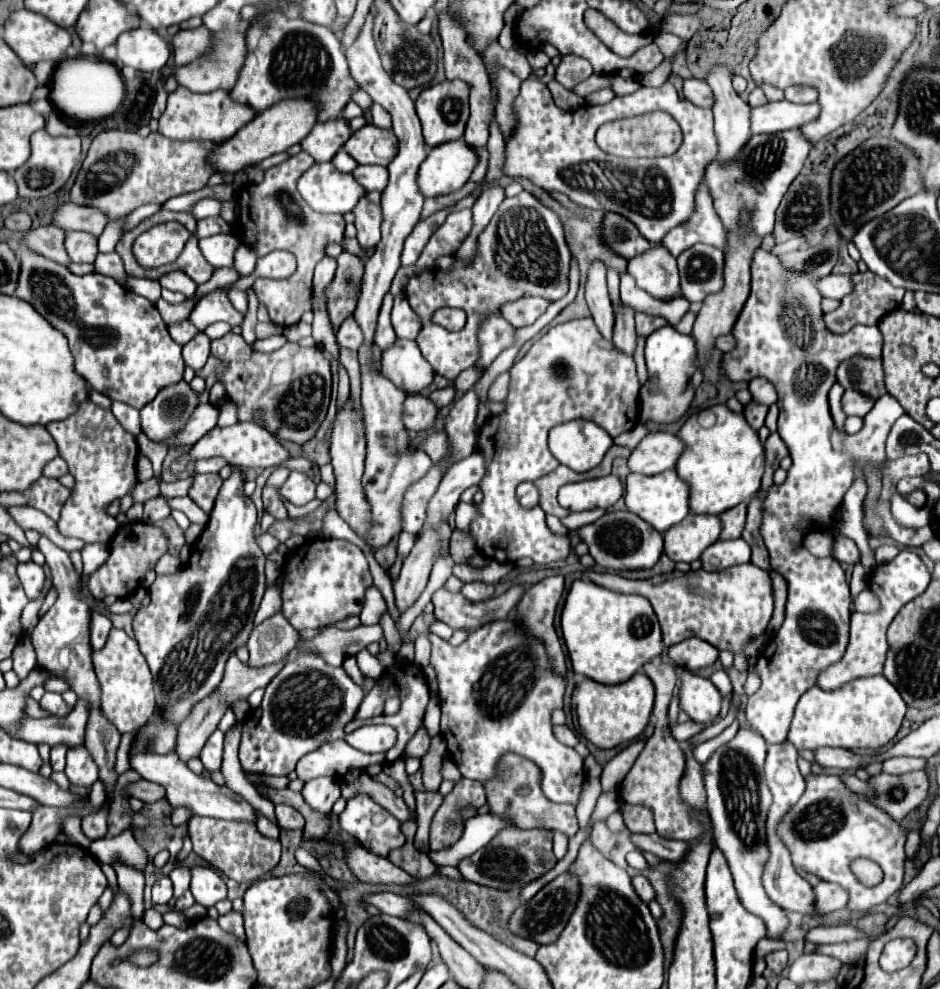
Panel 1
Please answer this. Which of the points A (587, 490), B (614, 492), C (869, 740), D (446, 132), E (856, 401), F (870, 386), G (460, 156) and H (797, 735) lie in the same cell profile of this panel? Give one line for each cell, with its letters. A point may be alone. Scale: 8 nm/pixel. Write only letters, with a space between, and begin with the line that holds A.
A B
C H
D
E
F
G

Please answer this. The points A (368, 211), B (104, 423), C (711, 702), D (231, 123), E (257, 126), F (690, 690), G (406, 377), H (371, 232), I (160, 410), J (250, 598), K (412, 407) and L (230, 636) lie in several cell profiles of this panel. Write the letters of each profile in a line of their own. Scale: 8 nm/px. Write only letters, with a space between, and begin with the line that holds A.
A H
B
C F
D
E
G
I
J L
K

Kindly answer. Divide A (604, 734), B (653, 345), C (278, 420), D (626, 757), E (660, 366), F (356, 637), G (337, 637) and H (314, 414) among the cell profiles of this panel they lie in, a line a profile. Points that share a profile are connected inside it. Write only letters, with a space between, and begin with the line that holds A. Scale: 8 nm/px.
A
B E
C H
D
F G

